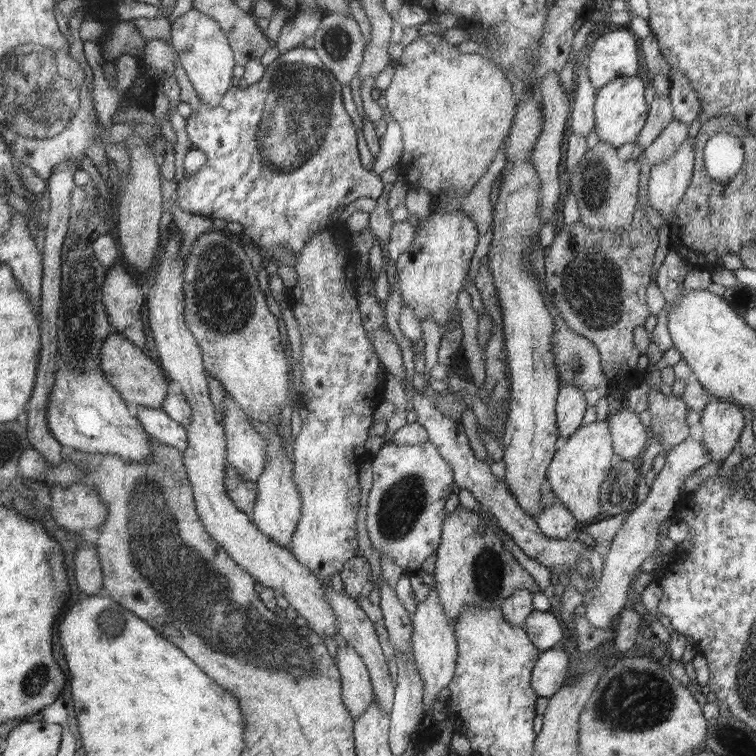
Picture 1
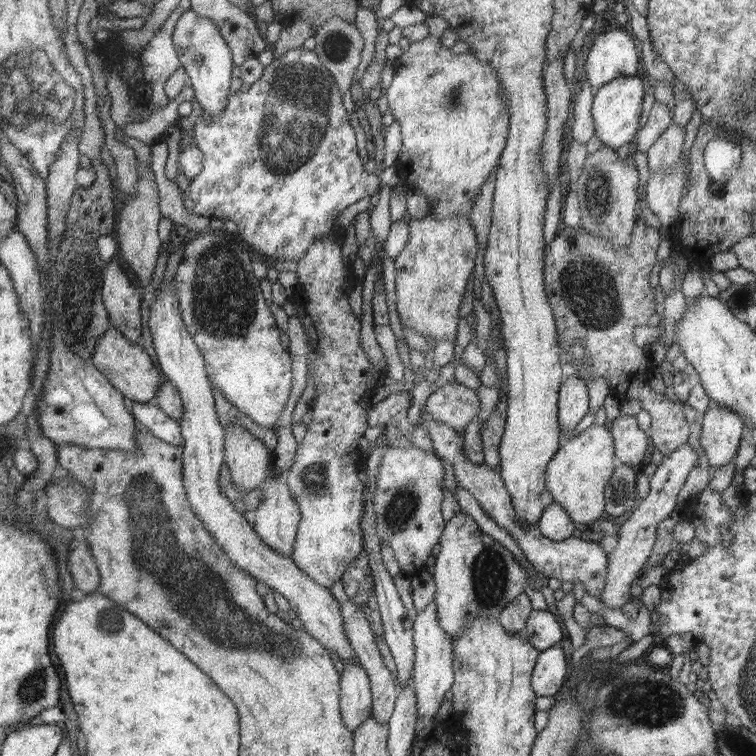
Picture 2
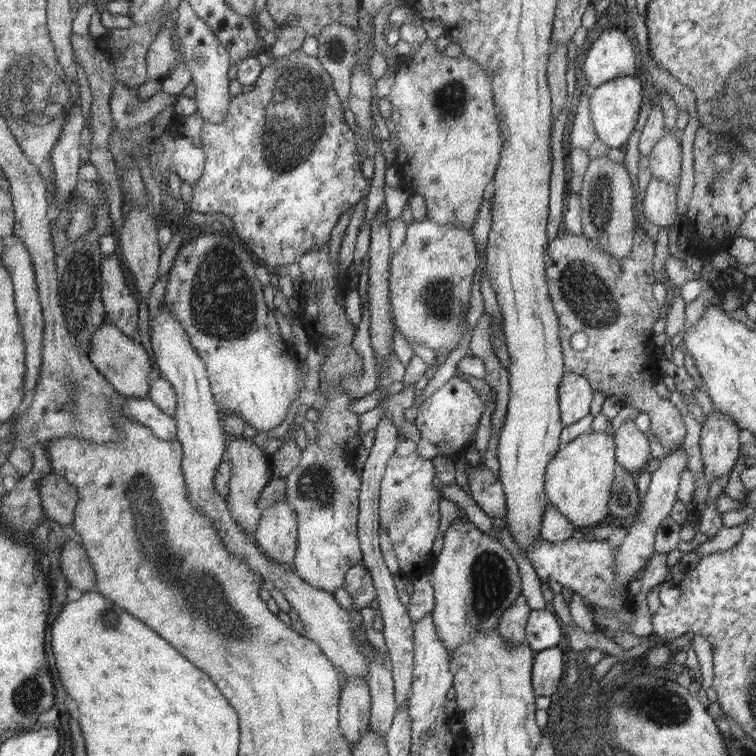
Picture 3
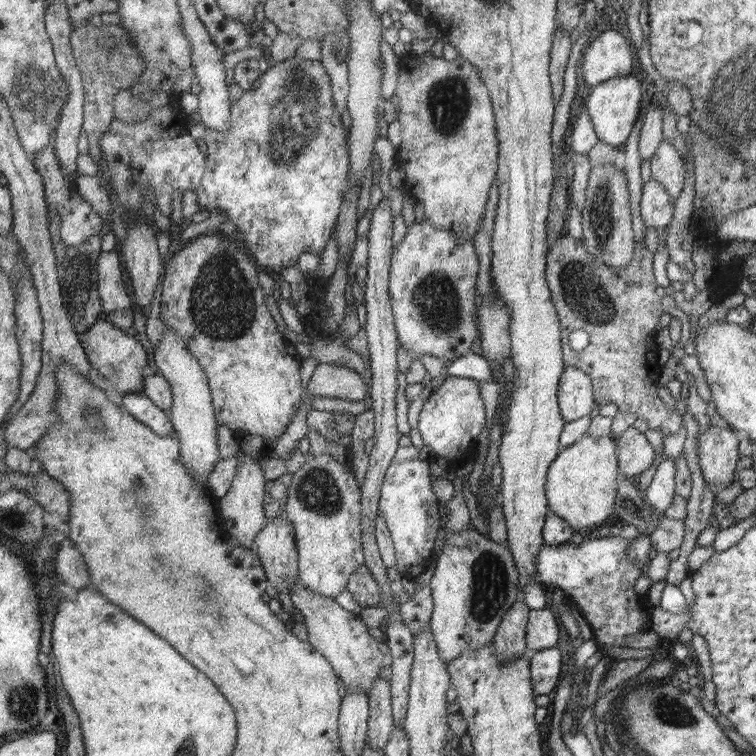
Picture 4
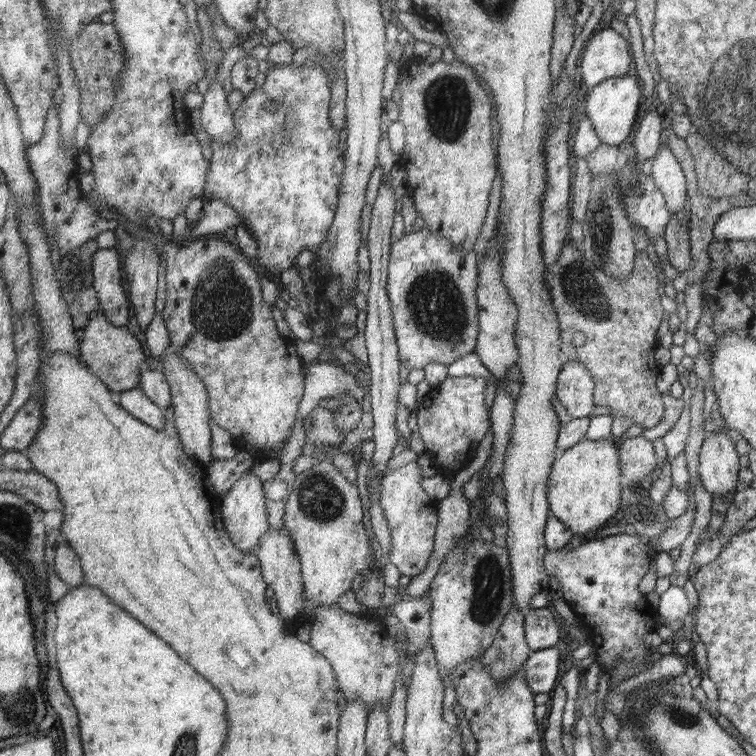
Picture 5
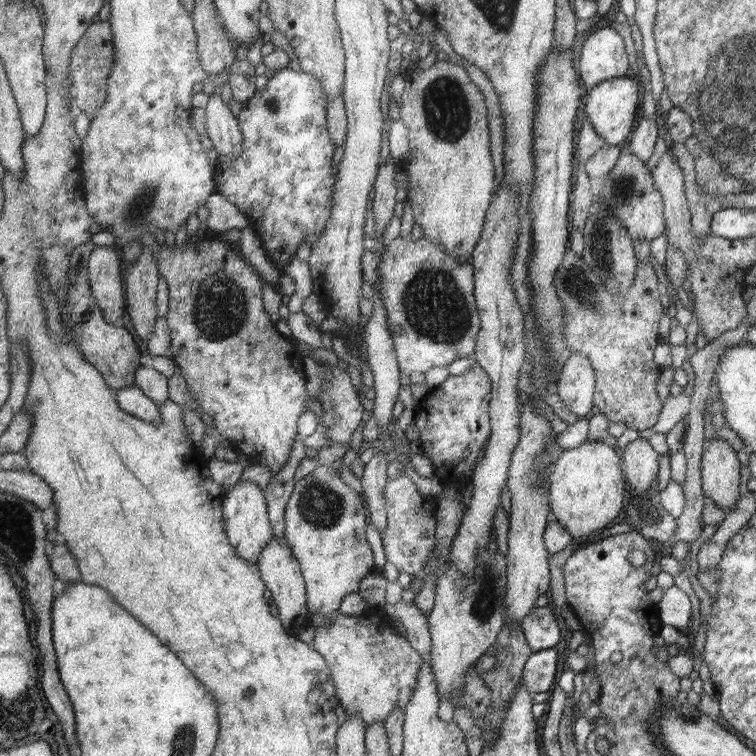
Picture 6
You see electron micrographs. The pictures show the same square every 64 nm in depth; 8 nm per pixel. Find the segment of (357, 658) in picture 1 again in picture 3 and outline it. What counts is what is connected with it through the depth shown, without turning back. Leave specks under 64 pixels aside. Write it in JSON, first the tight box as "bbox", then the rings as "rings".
{"bbox":[340,675,371,749],"rings":[[[354,675],[354,677],[348,677],[347,680],[348,683],[344,684],[344,700],[340,700],[340,724],[344,724],[344,736],[347,737],[348,743],[351,744],[351,749],[354,749],[354,745],[360,742],[364,734],[367,734],[366,726],[368,726],[368,722],[371,722],[369,684],[362,675]]]}

